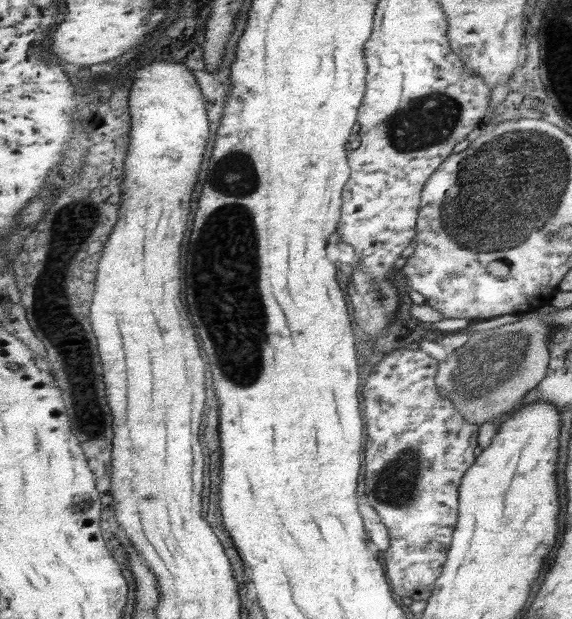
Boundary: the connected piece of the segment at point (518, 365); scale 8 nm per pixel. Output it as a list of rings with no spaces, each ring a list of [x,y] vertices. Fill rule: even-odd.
[[[524,313],[513,323],[471,334],[464,345],[449,351],[448,358],[439,365],[437,382],[445,389],[444,397],[452,399],[470,422],[479,425],[490,422],[500,414],[511,414],[524,396],[536,388],[548,374],[550,362],[548,343],[552,336],[552,328],[554,325],[544,320],[542,314]]]

